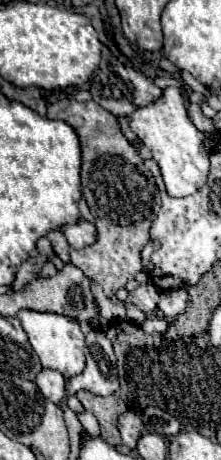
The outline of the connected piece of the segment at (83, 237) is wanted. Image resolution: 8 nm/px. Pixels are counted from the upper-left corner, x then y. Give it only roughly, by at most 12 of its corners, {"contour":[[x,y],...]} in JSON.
{"contour":[[89,221],[65,225],[63,233],[71,249],[97,241],[97,229]]}

